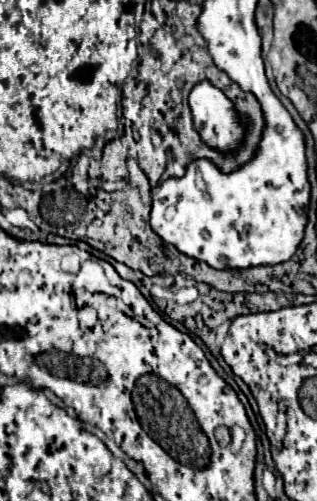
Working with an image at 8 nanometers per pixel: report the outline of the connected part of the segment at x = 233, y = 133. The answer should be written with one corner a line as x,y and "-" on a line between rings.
210,82
196,84
190,92
190,108
194,126
208,146
220,152
240,146
244,124
222,90
214,88

